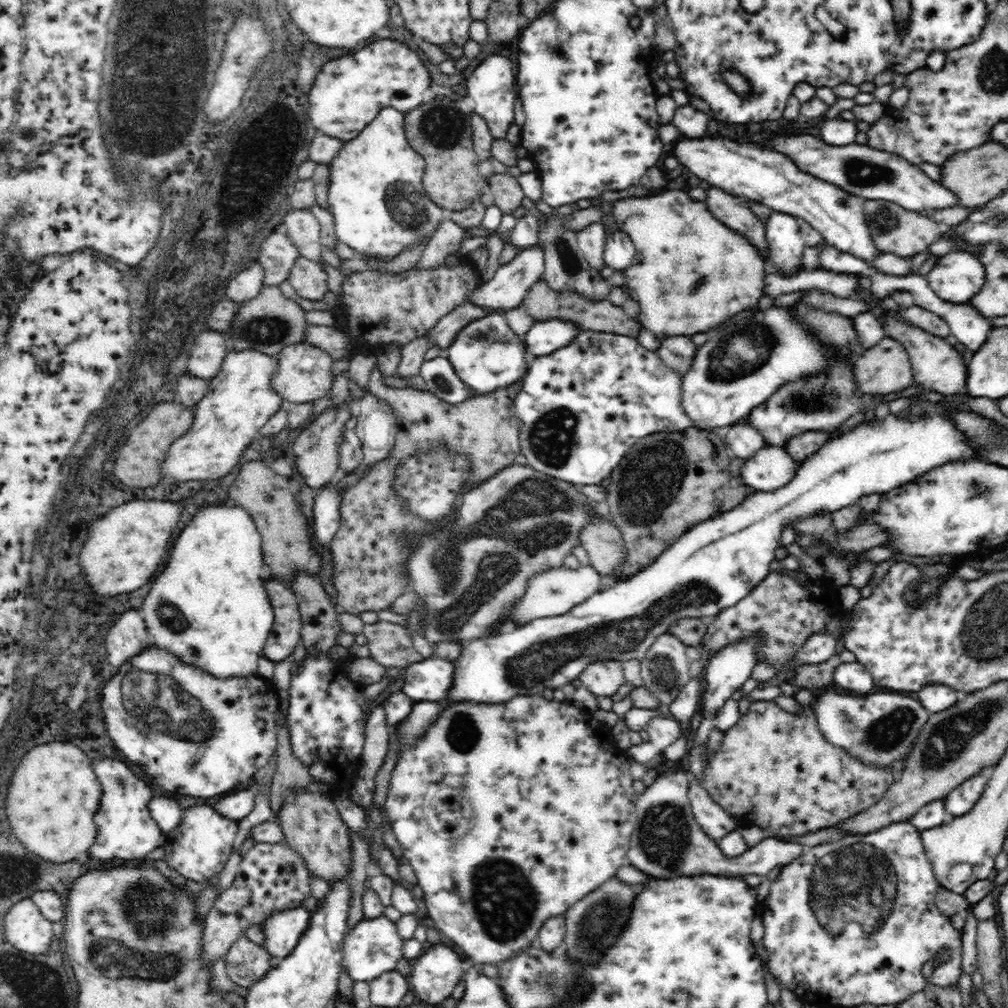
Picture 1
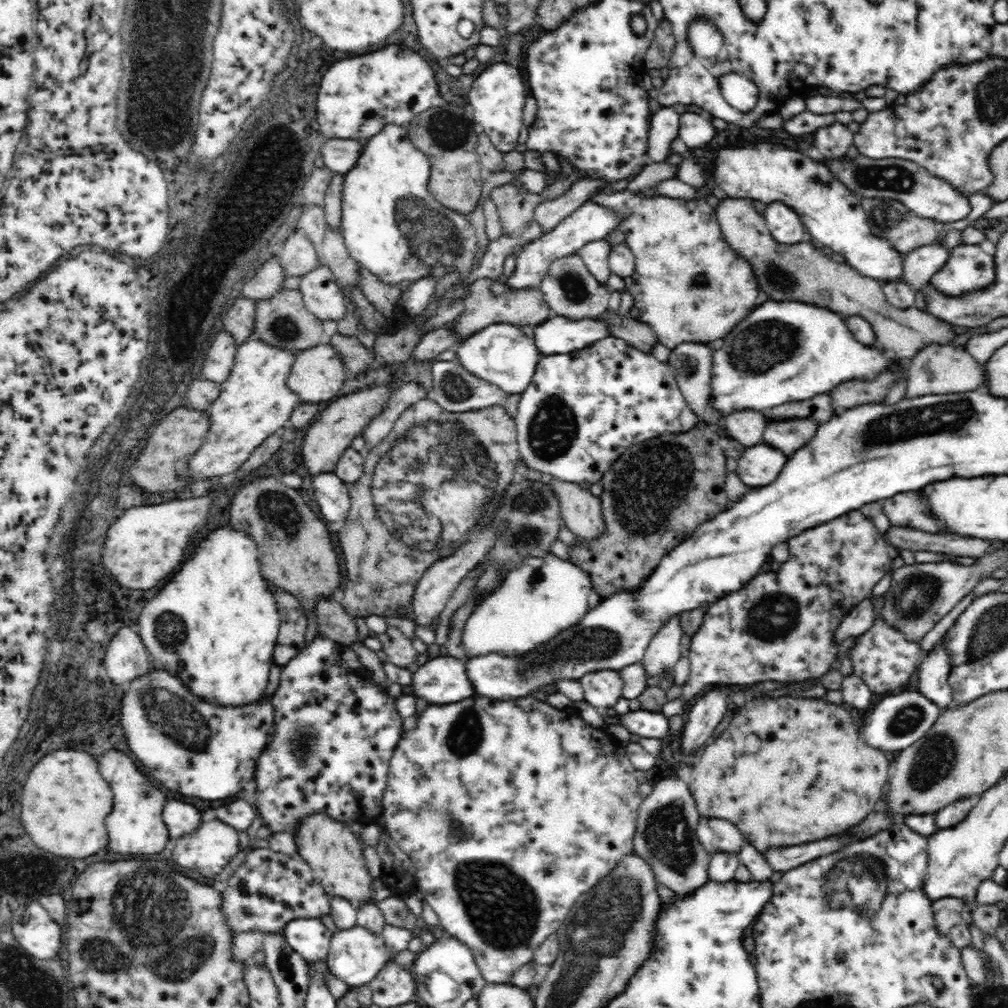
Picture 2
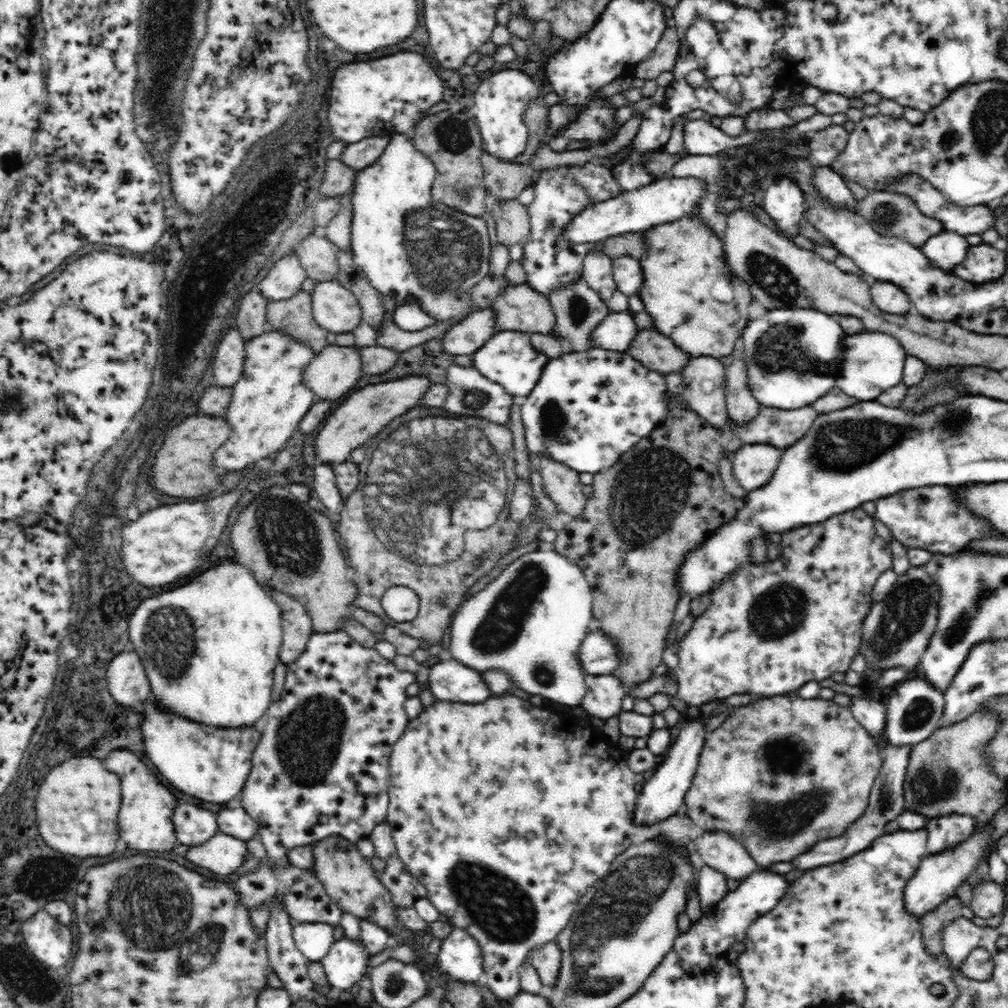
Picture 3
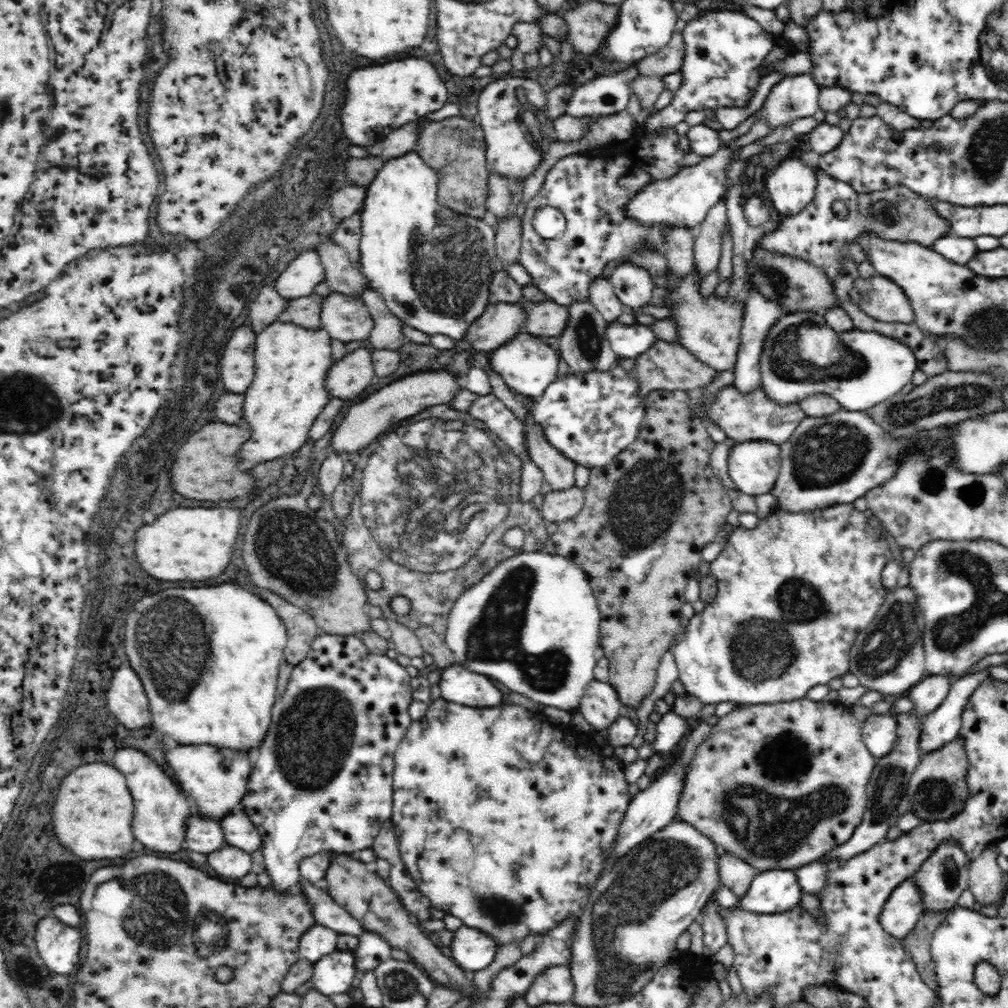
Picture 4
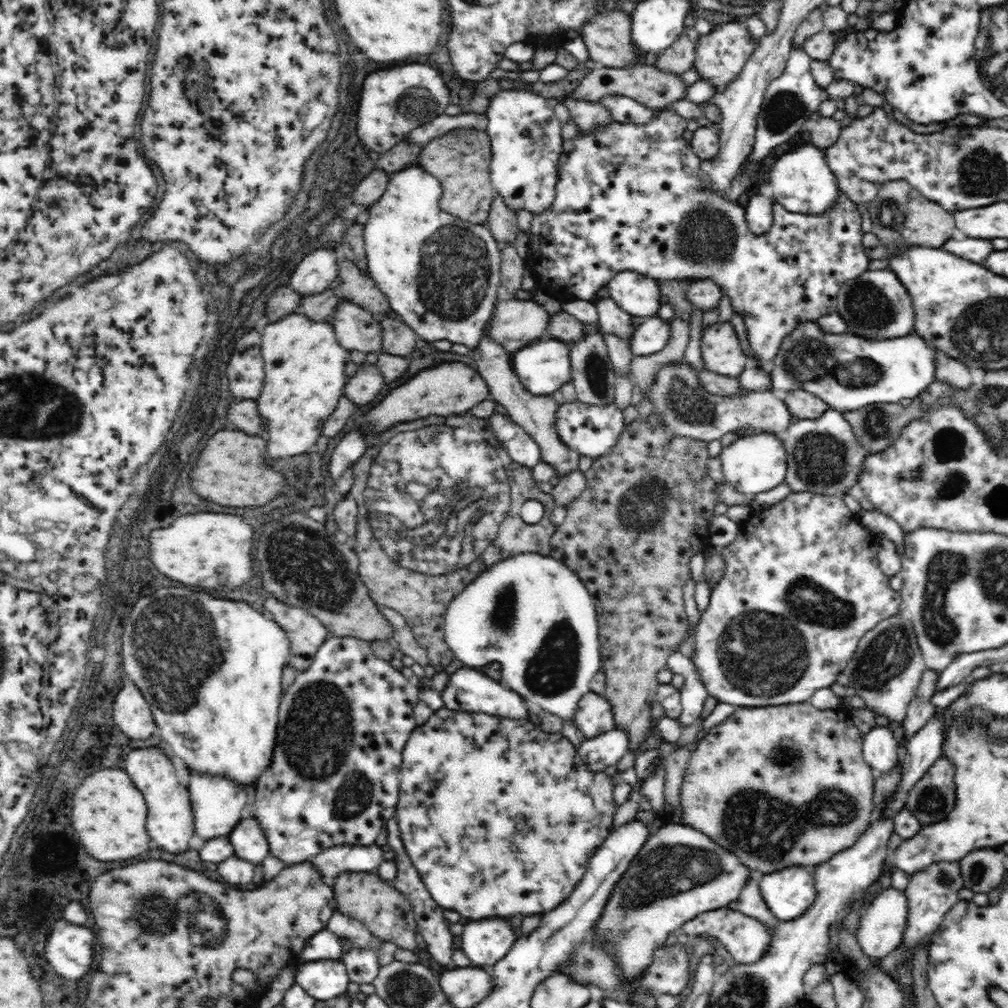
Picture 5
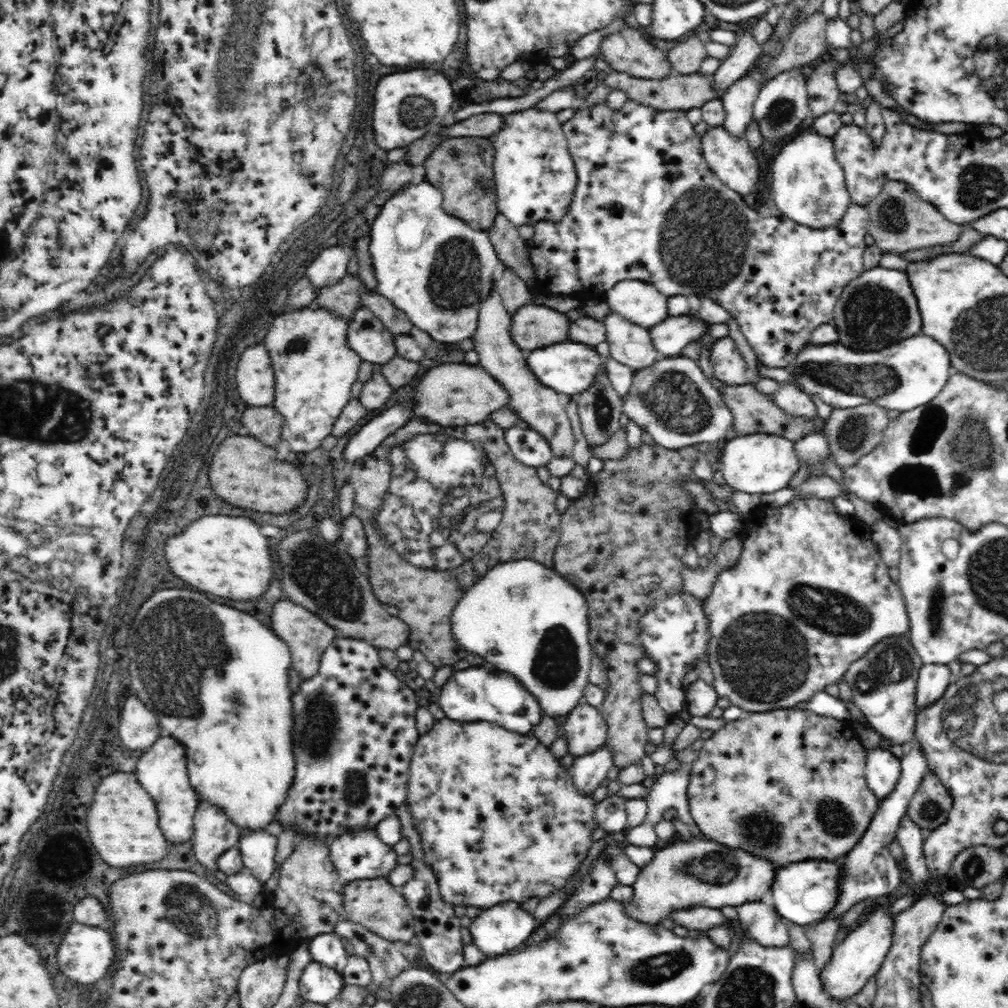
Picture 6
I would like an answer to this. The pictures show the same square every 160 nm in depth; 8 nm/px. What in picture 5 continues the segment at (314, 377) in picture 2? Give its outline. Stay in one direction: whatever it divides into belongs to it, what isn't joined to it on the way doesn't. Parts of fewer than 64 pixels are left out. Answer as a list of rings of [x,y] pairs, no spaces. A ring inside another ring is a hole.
[[[365,363],[358,368],[355,375],[348,378],[343,394],[352,402],[364,406],[376,400],[384,382],[383,374],[377,366]]]

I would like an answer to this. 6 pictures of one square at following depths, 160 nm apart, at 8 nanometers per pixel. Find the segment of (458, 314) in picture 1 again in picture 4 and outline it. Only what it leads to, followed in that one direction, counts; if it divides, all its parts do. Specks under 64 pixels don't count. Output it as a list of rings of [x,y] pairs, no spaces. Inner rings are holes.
[[[556,301],[543,303],[518,302],[527,312],[525,332],[534,336],[558,338],[569,321],[569,310]]]

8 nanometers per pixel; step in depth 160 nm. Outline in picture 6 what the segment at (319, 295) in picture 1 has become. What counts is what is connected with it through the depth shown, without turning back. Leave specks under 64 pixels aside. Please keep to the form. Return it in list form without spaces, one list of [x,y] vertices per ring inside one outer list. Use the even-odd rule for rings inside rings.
[[[360,307],[347,328],[347,342],[363,361],[383,365],[397,355],[395,336],[372,311]]]

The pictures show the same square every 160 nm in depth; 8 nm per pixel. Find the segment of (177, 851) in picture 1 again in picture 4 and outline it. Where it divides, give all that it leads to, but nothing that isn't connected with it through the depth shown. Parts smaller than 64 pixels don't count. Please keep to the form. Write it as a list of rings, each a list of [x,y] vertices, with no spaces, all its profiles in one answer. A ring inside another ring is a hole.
[[[226,844],[203,858],[208,860],[208,864],[216,870],[220,878],[232,877],[234,881],[239,882],[251,872],[251,854],[232,845]]]

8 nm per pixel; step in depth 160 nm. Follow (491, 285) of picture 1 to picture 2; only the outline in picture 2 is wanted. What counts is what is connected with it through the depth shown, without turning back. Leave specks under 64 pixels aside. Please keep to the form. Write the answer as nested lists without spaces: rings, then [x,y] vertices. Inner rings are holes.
[[[589,201],[586,202],[583,206],[574,210],[570,216],[566,216],[556,228],[546,234],[542,234],[535,241],[525,244],[521,248],[518,263],[513,271],[514,274],[507,279],[505,284],[511,286],[511,288],[538,289],[542,279],[547,276],[549,267],[557,258],[578,253],[589,242],[606,239],[611,232],[618,230],[622,223],[623,216],[619,212],[612,212],[612,209]]]

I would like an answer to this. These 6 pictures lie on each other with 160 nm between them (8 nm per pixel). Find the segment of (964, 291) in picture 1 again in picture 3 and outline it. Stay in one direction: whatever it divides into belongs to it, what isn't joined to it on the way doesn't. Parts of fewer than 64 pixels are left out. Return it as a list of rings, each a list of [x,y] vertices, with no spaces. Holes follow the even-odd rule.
[[[992,245],[972,246],[965,260],[950,272],[967,282],[982,284],[995,281],[1005,272],[1005,252]]]

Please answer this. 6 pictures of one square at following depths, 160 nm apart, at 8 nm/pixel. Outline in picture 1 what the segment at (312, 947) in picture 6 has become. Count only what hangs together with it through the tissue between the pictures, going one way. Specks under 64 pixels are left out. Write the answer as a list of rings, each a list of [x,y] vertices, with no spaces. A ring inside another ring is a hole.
[[[303,906],[293,909],[278,912],[264,921],[262,928],[266,935],[264,947],[275,961],[287,957],[307,931],[310,913]]]

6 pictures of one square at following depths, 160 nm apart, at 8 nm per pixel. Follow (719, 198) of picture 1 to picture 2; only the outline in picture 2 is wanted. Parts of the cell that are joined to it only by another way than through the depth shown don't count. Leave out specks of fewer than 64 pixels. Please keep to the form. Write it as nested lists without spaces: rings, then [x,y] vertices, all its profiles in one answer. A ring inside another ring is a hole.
[[[726,198],[720,201],[715,210],[724,239],[736,255],[744,256],[751,264],[753,274],[758,278],[759,290],[767,296],[766,300],[796,301],[846,316],[860,315],[872,325],[877,344],[892,351],[900,361],[913,359],[928,345],[965,348],[966,344],[956,343],[958,334],[952,329],[954,325],[918,307],[898,310],[886,300],[880,282],[862,276],[849,265],[837,264],[811,242],[802,240],[792,245],[778,243],[764,216],[753,208],[749,200]]]

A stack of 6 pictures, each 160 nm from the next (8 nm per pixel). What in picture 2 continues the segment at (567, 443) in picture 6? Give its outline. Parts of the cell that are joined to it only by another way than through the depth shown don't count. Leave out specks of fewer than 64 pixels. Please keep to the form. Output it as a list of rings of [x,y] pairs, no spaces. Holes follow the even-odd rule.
[[[547,477],[548,487],[552,488],[552,493],[560,504],[560,517],[563,522],[581,540],[593,540],[596,536],[604,534],[604,521],[602,520],[602,509],[600,499],[593,496],[589,490],[582,489],[579,483],[568,483],[556,477]]]

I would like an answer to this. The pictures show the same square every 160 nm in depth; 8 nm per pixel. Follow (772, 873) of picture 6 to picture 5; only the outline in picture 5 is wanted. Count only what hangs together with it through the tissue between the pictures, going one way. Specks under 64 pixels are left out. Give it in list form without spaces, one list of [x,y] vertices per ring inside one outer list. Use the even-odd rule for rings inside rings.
[[[668,824],[656,834],[650,834],[646,844],[632,859],[596,922],[596,935],[611,942],[615,958],[623,970],[623,978],[628,983],[636,983],[643,976],[642,970],[652,963],[652,952],[666,941],[670,932],[678,930],[702,912],[736,902],[745,885],[753,879],[753,872],[735,854],[716,844],[703,832],[690,825]]]

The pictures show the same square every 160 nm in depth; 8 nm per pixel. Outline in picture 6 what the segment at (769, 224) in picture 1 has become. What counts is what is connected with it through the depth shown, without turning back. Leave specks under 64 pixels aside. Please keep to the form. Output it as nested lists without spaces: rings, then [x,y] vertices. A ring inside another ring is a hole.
[[[808,125],[799,129],[796,138],[786,144],[780,150],[780,154],[776,156],[774,164],[772,164],[772,180],[770,182],[772,184],[772,200],[784,218],[812,229],[836,227],[848,208],[855,205],[848,193],[844,170],[836,159],[833,138],[818,135],[812,128],[808,128]]]

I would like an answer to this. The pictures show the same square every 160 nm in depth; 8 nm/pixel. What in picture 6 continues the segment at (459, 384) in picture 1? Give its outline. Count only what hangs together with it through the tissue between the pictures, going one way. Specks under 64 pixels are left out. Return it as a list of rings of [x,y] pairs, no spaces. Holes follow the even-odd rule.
[[[525,425],[505,429],[505,442],[512,455],[528,466],[547,466],[554,458],[547,440]]]

